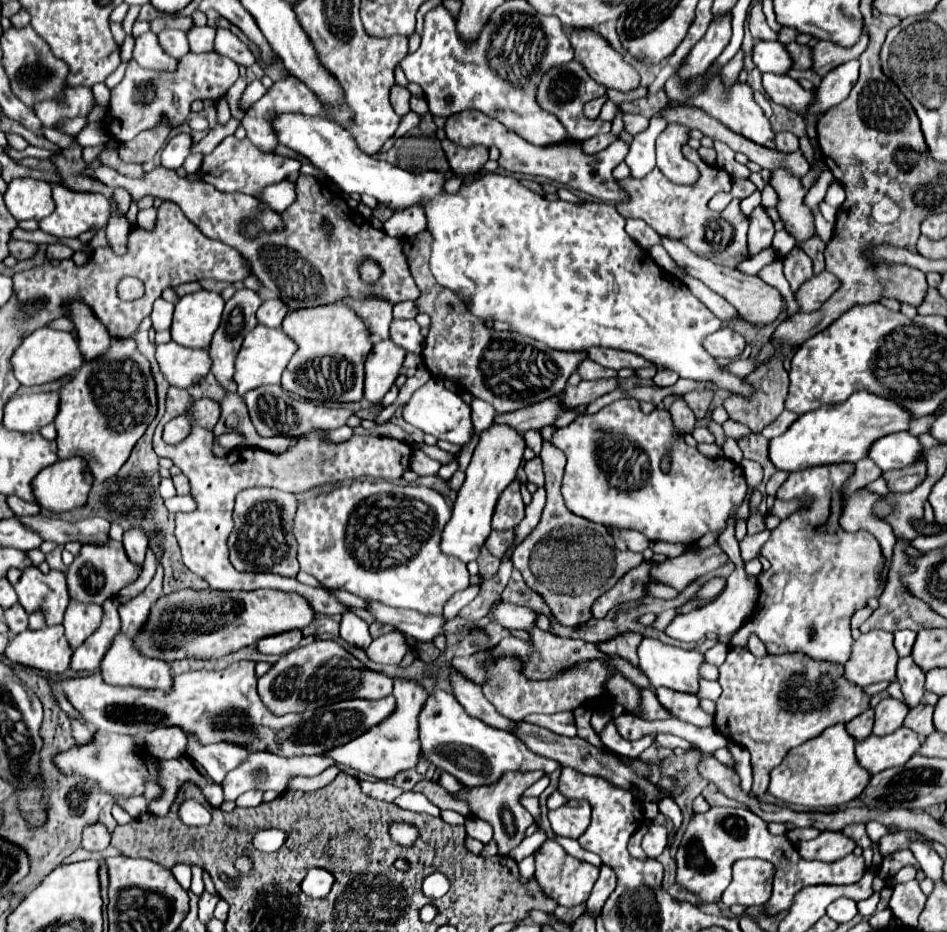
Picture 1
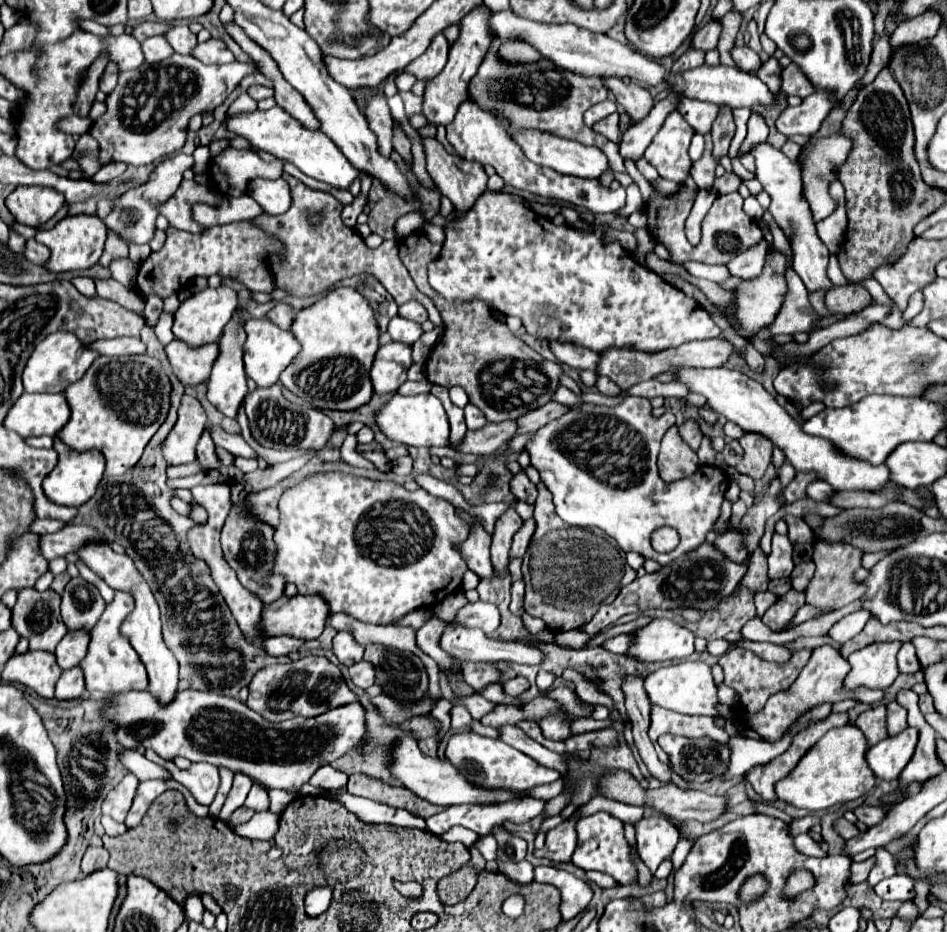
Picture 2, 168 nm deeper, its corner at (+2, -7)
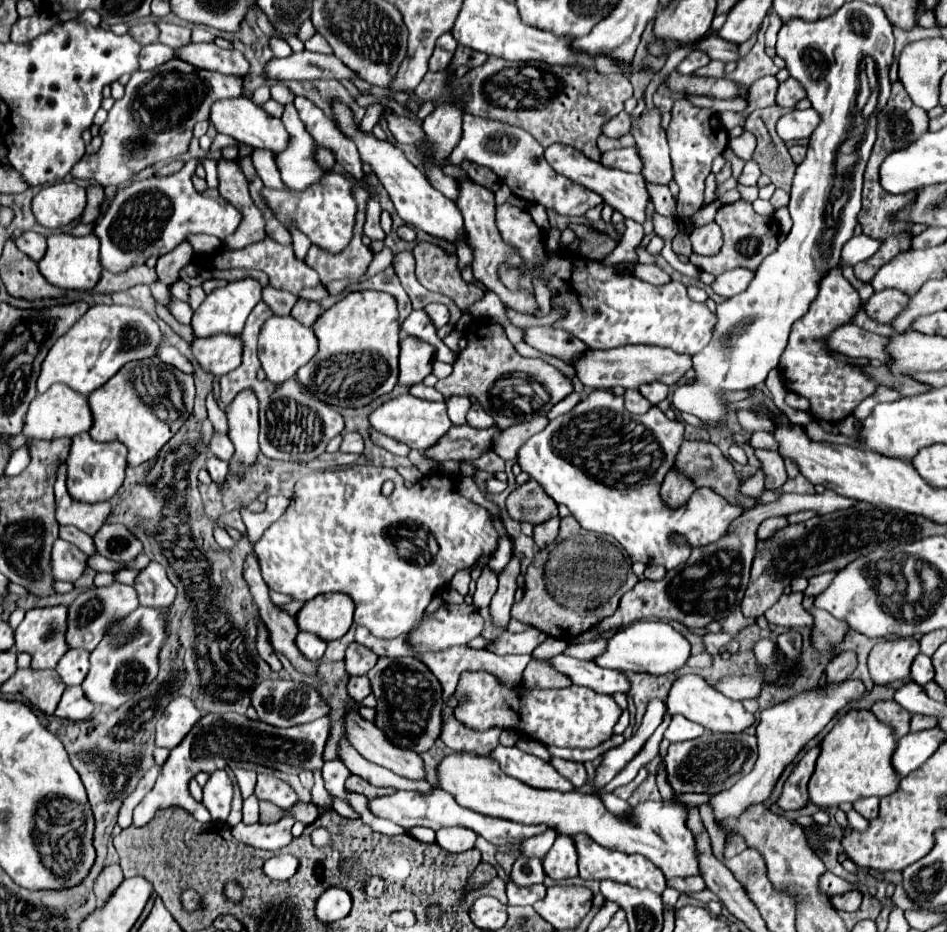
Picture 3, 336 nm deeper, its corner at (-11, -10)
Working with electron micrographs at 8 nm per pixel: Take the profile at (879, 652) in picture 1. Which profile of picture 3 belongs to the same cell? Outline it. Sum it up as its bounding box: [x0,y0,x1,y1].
[869,637,919,685]

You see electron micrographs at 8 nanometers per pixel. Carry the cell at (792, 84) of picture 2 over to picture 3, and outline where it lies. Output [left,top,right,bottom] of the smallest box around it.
[777,77,807,107]

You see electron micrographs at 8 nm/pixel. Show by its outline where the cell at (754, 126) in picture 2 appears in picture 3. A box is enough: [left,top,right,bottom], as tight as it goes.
[739,159,761,185]

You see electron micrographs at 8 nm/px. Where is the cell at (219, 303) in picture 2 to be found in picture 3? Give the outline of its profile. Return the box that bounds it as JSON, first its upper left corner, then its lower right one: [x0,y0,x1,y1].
[193,279,261,339]

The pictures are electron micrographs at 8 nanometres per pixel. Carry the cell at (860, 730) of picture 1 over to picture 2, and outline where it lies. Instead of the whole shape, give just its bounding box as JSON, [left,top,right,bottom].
[856,704,888,746]

